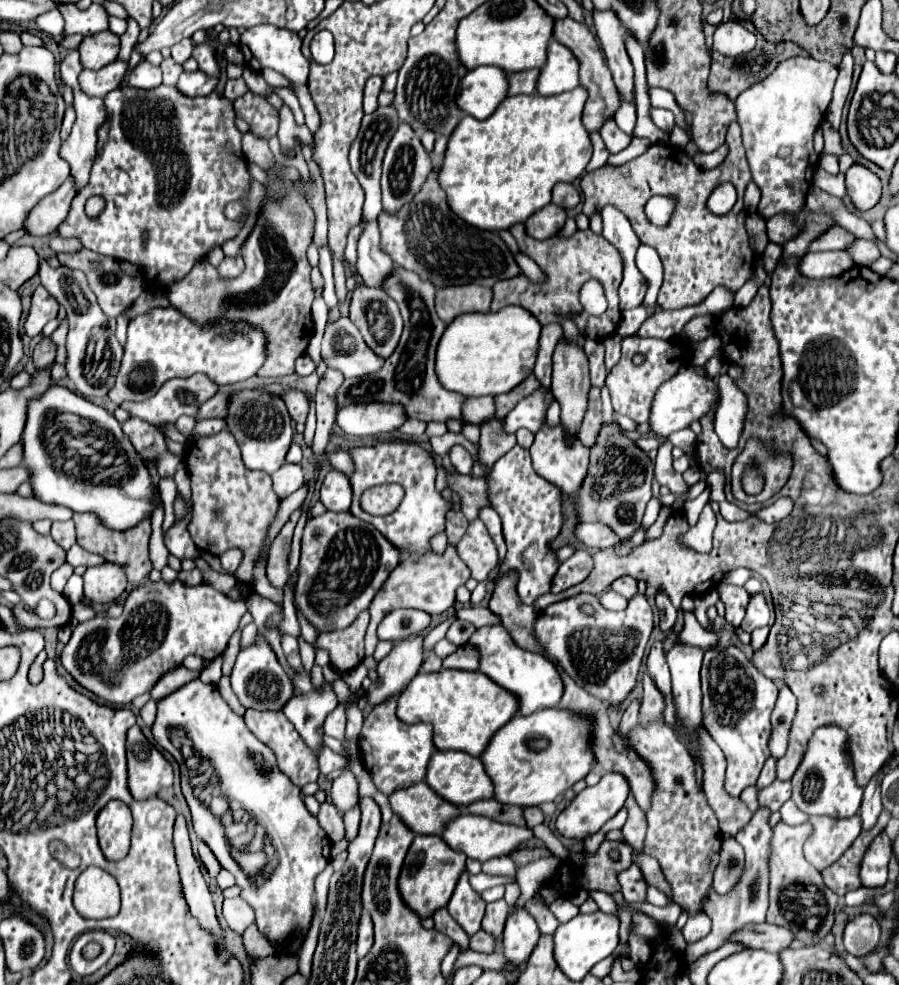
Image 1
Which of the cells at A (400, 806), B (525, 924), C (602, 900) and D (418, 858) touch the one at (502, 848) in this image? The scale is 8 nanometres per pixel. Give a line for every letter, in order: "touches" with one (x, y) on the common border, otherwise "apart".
A: touches (451, 820)
B: apart
C: apart
D: touches (452, 847)

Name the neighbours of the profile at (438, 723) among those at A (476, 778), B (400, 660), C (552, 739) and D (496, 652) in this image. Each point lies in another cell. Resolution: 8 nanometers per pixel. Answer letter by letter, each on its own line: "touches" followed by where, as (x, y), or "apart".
A: touches (460, 751)
B: touches (412, 679)
C: touches (497, 731)
D: touches (502, 687)

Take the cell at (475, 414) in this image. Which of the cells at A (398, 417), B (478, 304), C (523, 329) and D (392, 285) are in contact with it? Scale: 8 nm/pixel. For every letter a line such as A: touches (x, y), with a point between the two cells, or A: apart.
A: apart
B: apart
C: touches (480, 396)
D: touches (461, 409)

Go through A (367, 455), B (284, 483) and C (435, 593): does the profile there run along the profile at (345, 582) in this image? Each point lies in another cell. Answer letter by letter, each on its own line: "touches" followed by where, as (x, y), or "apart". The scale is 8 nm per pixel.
A: touches (378, 531)
B: apart
C: touches (381, 585)

